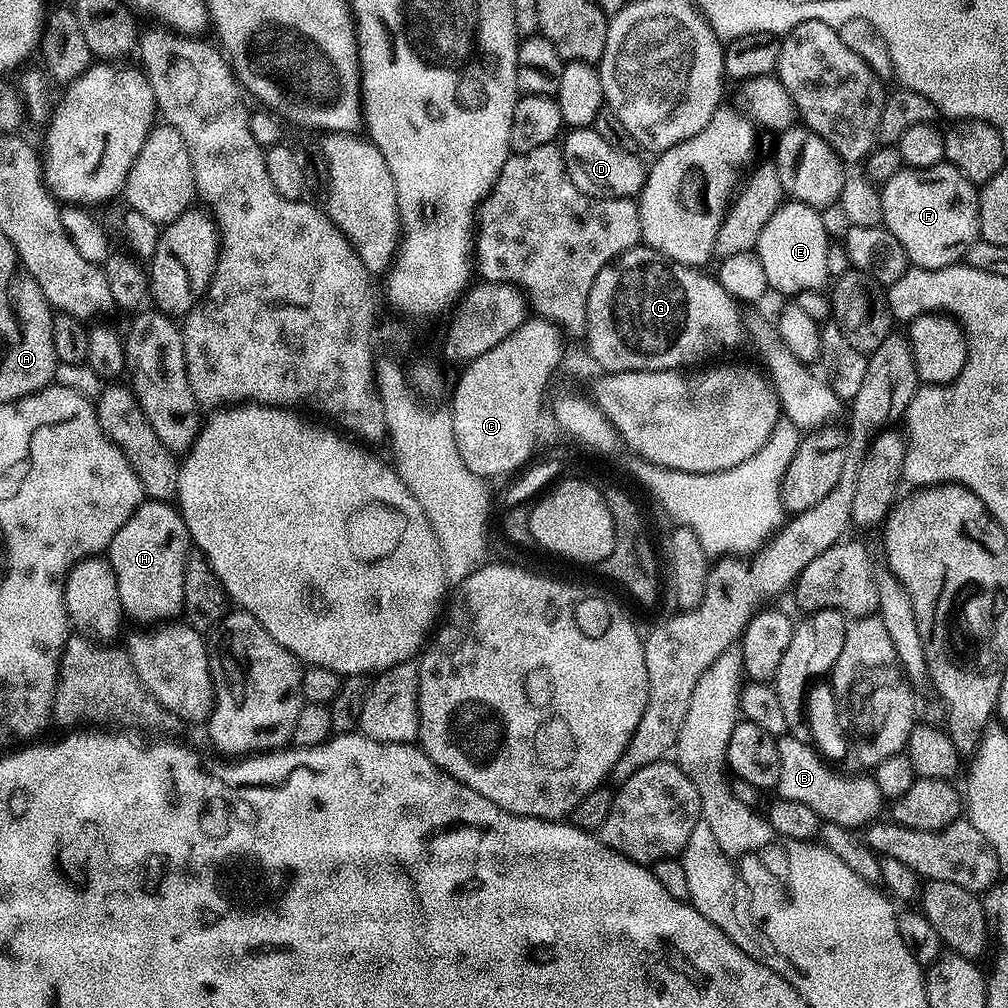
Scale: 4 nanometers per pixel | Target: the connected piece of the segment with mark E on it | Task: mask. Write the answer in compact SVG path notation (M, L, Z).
M789 199L781 203L766 226L762 226L754 251L762 262L762 270L766 270L766 282L773 293L781 292L788 298L795 298L802 290L820 290L825 287L824 283L829 283L826 266L830 249L828 228L820 216L823 215L817 209Z

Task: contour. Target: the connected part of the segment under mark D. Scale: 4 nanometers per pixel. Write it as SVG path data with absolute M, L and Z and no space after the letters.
M595 127L573 128L565 135L562 140L562 151L564 153L564 165L570 174L570 182L578 186L588 196L598 196L600 199L606 198L636 198L639 197L644 188L644 177L646 175L646 164L639 160L636 152L618 150L618 146L610 146L602 134L598 134Z

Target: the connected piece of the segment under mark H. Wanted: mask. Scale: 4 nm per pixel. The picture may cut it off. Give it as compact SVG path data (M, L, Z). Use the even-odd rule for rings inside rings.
M146 498L142 503L135 508L130 514L130 518L126 518L126 522L122 526L122 530L118 530L118 534L114 534L114 538L110 542L106 553L106 559L112 565L114 570L114 578L118 582L118 598L124 607L125 617L131 618L132 616L136 622L168 622L173 618L179 617L184 611L184 599L182 598L182 582L186 582L186 558L190 551L190 541L188 538L188 531L184 519L180 516L179 507L175 503L167 500L153 500Z

